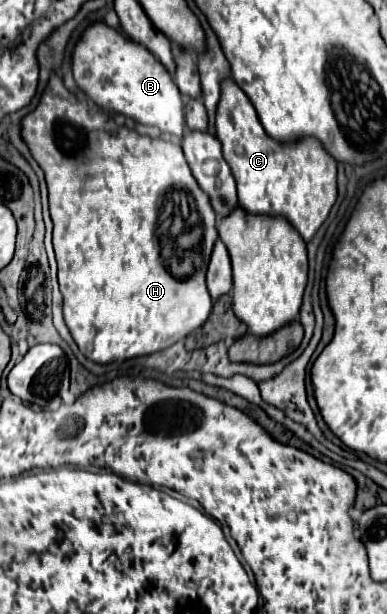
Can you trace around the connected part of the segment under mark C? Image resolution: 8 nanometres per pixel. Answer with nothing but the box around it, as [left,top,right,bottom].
[216,78,336,240]

